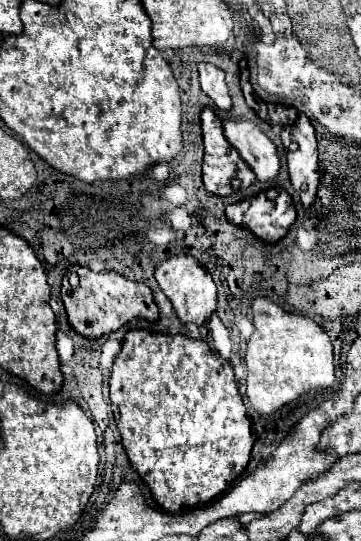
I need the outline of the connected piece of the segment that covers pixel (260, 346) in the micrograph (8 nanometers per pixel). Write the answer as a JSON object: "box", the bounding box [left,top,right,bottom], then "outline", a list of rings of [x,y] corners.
{"box":[246,297,334,415],"outline":[[[268,297],[252,301],[254,333],[246,343],[246,397],[250,405],[270,415],[282,405],[298,399],[310,389],[324,389],[334,385],[334,357],[328,333],[310,317],[294,315],[278,307]]]}

